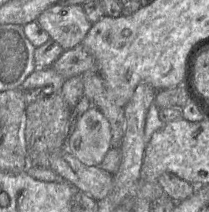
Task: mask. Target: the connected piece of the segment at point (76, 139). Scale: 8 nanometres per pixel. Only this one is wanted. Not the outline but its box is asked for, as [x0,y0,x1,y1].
[63,105,110,166]

